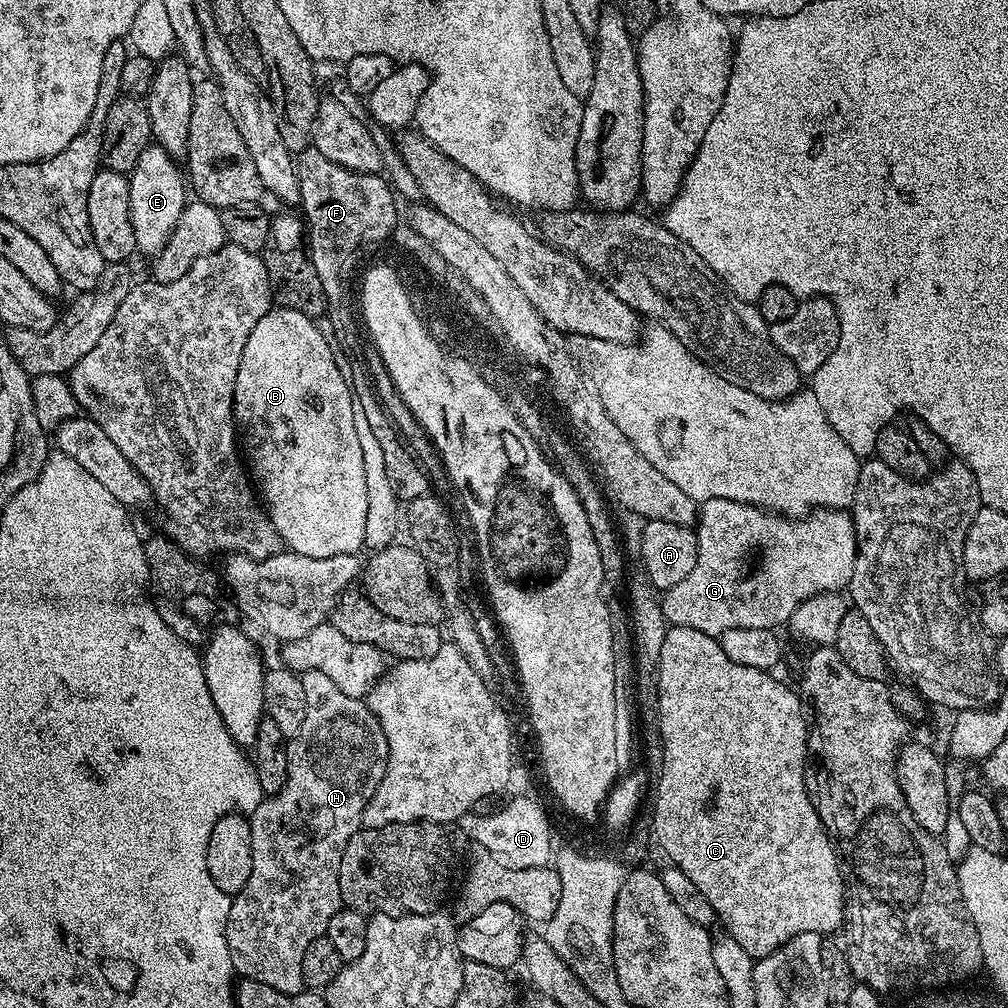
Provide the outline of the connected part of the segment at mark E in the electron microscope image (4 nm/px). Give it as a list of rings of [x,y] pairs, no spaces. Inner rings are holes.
[[[152,142],[142,150],[136,167],[128,176],[128,185],[130,186],[130,222],[134,226],[137,253],[145,252],[148,258],[155,258],[162,250],[162,246],[166,246],[174,226],[178,226],[178,218],[182,218],[182,210],[186,203],[185,173],[165,148]]]

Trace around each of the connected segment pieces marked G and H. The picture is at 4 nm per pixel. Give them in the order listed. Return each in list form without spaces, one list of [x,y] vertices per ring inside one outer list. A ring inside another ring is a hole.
[[[710,496],[699,505],[694,531],[698,542],[698,562],[694,562],[694,570],[690,570],[690,574],[686,574],[686,578],[682,578],[682,582],[678,582],[678,586],[669,588],[663,593],[664,619],[669,625],[690,626],[694,630],[702,630],[706,634],[717,638],[727,628],[779,629],[779,624],[780,627],[787,625],[790,614],[794,614],[794,610],[798,610],[798,606],[802,606],[802,602],[806,602],[806,598],[814,598],[814,594],[826,594],[827,592],[843,593],[854,574],[856,531],[854,530],[851,511],[843,508],[818,508],[815,512],[810,512],[803,518],[793,518],[791,516],[782,516],[779,512],[770,512],[766,508],[759,508],[757,504]],[[751,552],[757,552],[760,555],[756,560],[756,569],[753,572],[751,566],[748,565],[748,555]]]
[[[318,670],[303,673],[308,689],[308,709],[302,730],[288,740],[288,777],[277,796],[265,796],[251,812],[252,865],[246,886],[232,897],[230,918],[226,922],[226,942],[230,946],[232,967],[241,977],[266,982],[282,994],[305,991],[302,957],[306,946],[325,935],[330,918],[342,907],[338,874],[342,850],[354,833],[360,831],[360,819],[366,802],[374,794],[388,765],[388,743],[378,718],[361,697],[342,694],[326,674]]]

